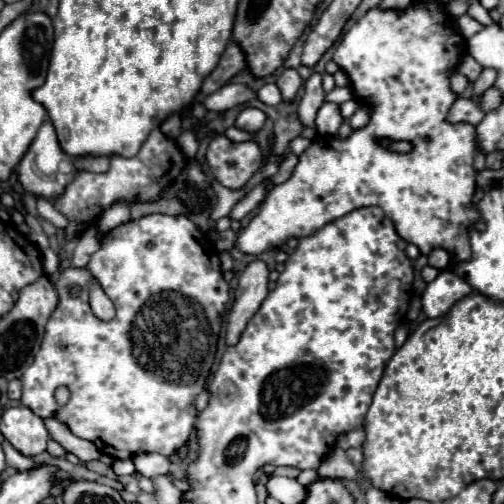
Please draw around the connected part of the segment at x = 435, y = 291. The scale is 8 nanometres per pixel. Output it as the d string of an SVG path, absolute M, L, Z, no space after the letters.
M445 270L427 284L427 290L423 292L423 312L429 318L443 316L457 300L469 296L471 292L473 288L465 280L459 280L459 276L451 270Z

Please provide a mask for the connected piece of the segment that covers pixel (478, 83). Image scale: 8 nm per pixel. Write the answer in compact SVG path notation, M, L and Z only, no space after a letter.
M485 68L481 72L481 76L473 82L473 98L479 98L489 86L493 86L495 78L497 78L497 72L493 68Z

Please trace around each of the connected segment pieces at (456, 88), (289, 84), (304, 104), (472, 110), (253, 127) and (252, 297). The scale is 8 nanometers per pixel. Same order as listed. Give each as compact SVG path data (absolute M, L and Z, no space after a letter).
M453 72L451 78L449 78L449 86L451 86L451 90L455 94L461 94L467 88L467 84L469 84L469 80L463 74L459 74L459 72Z
M285 68L283 74L277 78L277 86L281 88L283 100L287 100L287 102L295 98L295 94L297 94L297 90L299 90L301 84L303 84L303 80L301 80L301 76L297 74L295 68Z
M311 74L311 78L305 82L305 90L299 102L299 120L305 128L315 126L317 110L321 108L323 98L325 98L325 92L321 88L321 78L323 74Z
M457 98L447 114L447 122L451 124L459 124L459 122L467 122L467 124L479 124L479 120L483 120L483 112L479 108L479 104L471 98Z
M245 108L245 110L237 116L237 120L235 120L235 128L253 134L253 132L257 132L257 130L263 128L265 120L267 120L267 116L265 116L265 112L261 112L259 108Z
M251 262L245 272L239 278L237 290L235 290L235 302L229 312L227 320L227 346L235 346L247 328L247 322L253 318L253 314L259 310L261 302L267 298L267 282L269 282L269 270L265 262Z

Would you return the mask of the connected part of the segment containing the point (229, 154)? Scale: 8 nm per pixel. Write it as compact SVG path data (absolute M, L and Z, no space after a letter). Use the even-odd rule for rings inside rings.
M215 136L209 142L205 160L213 178L225 188L241 188L263 164L263 154L257 142L231 142L225 136Z

